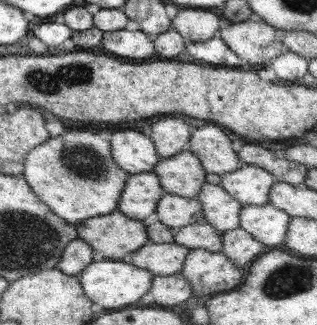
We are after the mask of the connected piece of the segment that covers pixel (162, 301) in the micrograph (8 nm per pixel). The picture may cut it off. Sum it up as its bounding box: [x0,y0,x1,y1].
[150,272,194,308]

